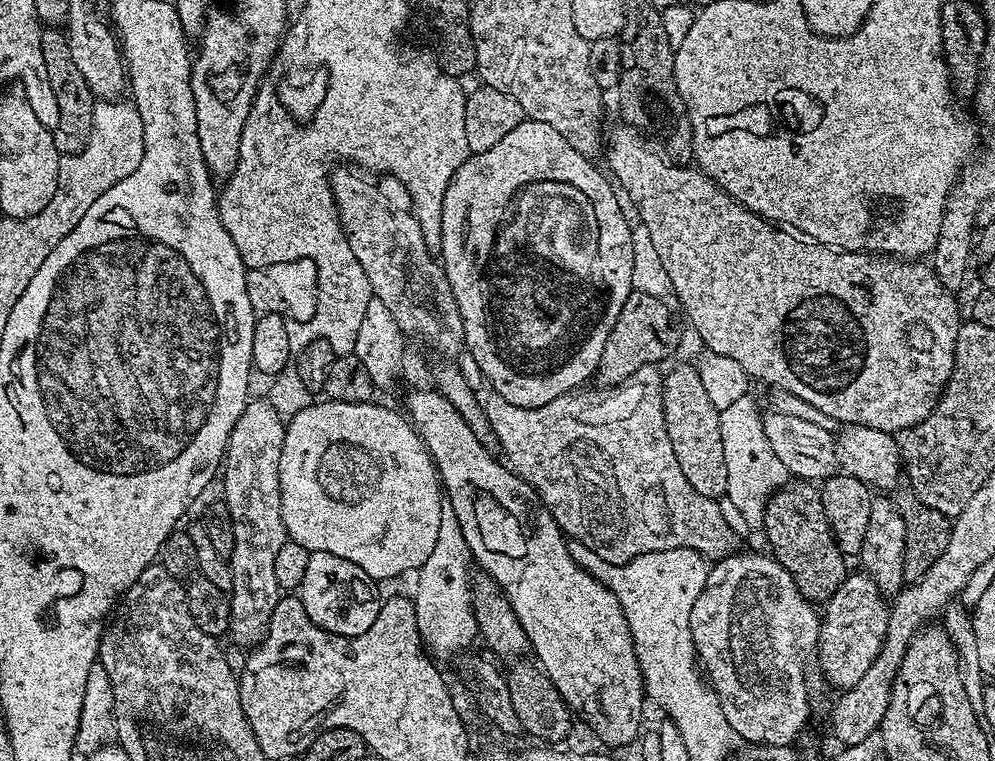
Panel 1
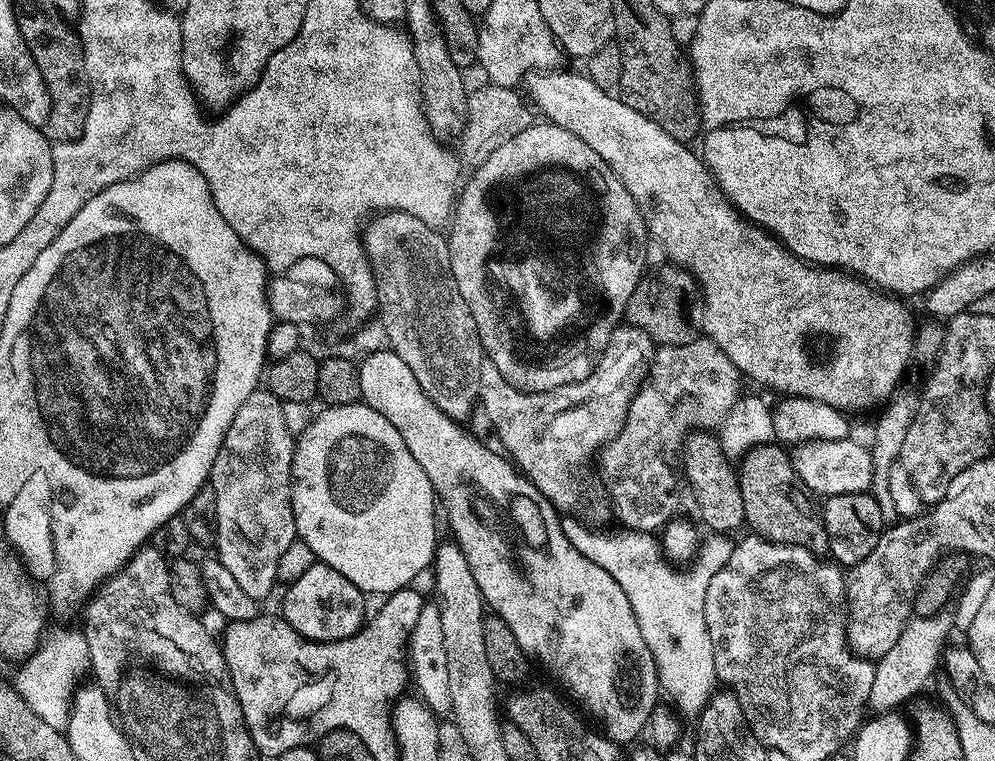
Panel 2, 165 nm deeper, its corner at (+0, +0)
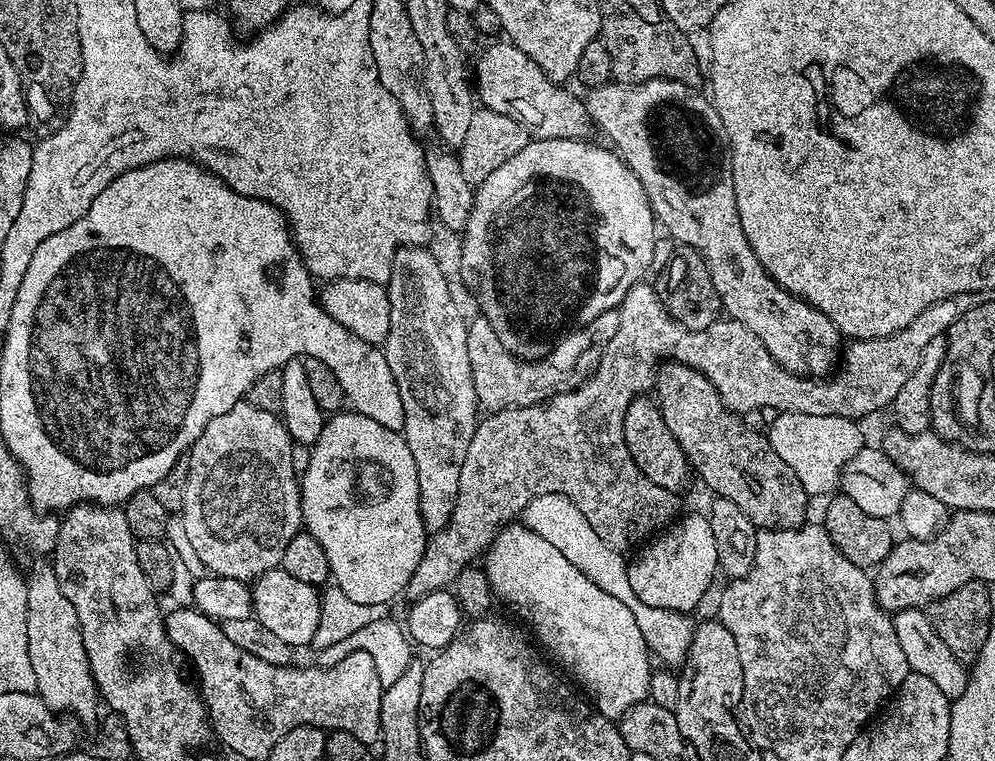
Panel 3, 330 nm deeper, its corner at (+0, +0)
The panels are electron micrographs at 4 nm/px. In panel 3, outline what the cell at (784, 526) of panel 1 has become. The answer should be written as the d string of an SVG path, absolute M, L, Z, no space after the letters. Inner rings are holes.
M661 363L654 372L655 392L654 403L660 409L670 434L674 434L674 438L682 446L691 471L695 475L696 472L700 475L701 482L710 491L716 492L712 494L721 500L734 502L734 506L738 506L738 510L742 510L742 514L750 518L757 530L798 528L809 519L810 497L805 492L802 482L798 482L794 470L790 470L790 466L786 466L786 462L778 458L774 446L770 446L767 435L760 428L751 428L744 421L743 415L729 412L724 407L718 390L714 390L712 383L701 372L685 364Z

